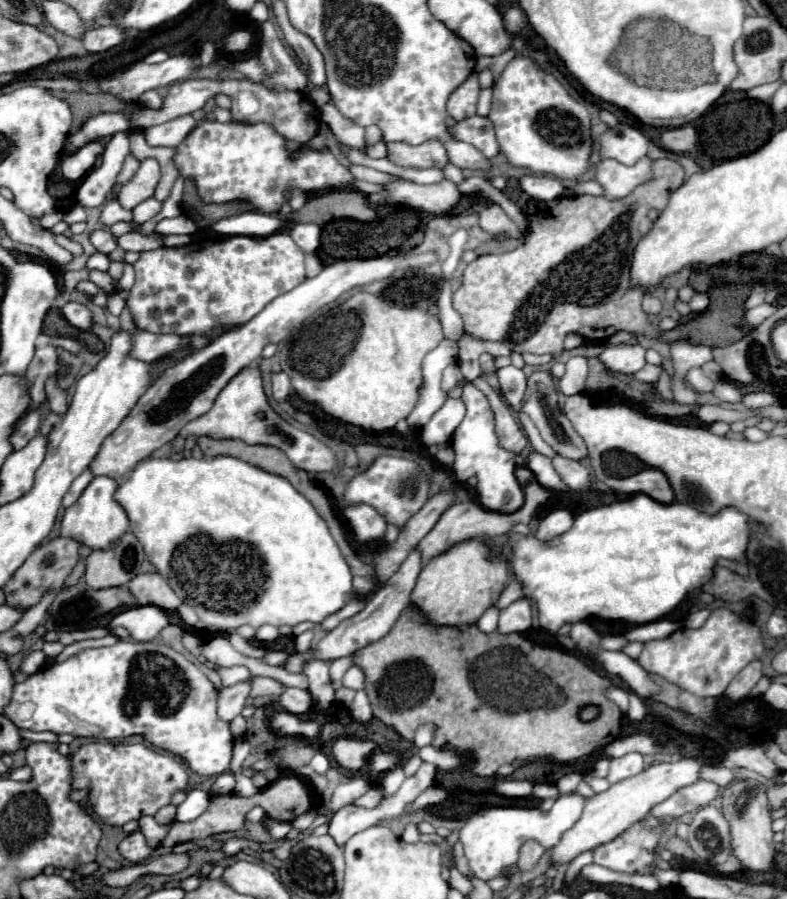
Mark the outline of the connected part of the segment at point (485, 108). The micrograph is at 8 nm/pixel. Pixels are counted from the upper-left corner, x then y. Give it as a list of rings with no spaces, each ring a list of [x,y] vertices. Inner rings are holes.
[[[482,89],[478,99],[478,115],[488,115],[490,101],[492,101],[492,89]]]

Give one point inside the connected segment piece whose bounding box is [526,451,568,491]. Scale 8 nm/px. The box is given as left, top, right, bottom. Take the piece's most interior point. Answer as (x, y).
(539, 465)

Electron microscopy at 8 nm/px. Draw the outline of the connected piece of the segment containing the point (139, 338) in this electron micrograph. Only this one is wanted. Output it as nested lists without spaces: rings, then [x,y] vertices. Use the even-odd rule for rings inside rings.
[[[128,307],[124,309],[124,313],[120,315],[120,323],[122,329],[128,331],[130,335],[130,357],[138,359],[138,361],[156,361],[158,357],[164,355],[174,355],[174,357],[184,357],[188,353],[186,349],[186,341],[178,335],[154,335],[148,331],[142,331],[140,327],[134,325]]]

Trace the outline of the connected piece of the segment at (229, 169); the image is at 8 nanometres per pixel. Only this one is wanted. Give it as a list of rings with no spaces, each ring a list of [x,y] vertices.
[[[206,119],[176,147],[174,165],[184,179],[194,181],[204,203],[220,205],[244,199],[262,213],[280,211],[280,207],[288,203],[296,191],[318,193],[346,189],[354,183],[354,175],[334,153],[308,145],[290,151],[286,147],[286,139],[268,123],[220,123]]]

